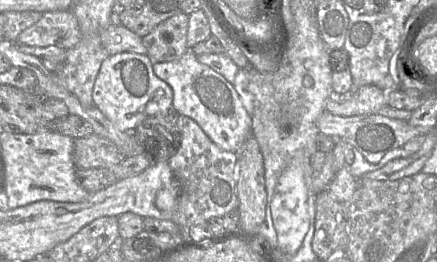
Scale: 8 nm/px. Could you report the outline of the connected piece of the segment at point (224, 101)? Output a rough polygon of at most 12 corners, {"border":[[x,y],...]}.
{"border":[[188,51],[153,64],[172,110],[239,152],[252,116],[234,85]]}

